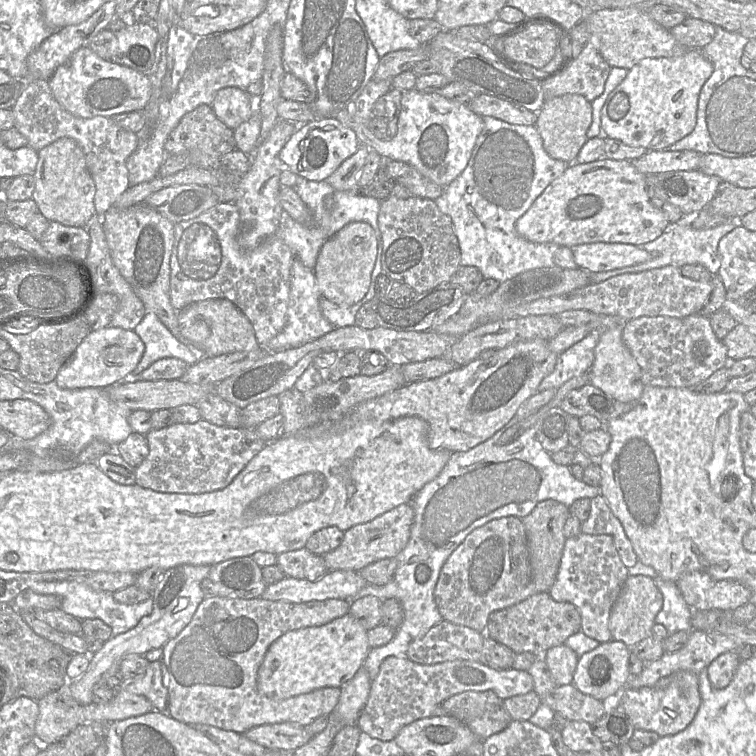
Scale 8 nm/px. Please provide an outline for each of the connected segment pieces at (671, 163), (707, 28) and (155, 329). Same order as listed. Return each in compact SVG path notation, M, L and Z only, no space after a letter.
M693 150L648 151L636 160L629 160L644 175L654 175L670 171L698 170L703 154Z
M686 17L686 19L670 30L673 37L689 49L702 49L709 44L716 33L716 27L706 21Z
M147 312L134 329L145 344L145 352L133 377L163 358L177 358L188 365L196 364L201 355L194 355L188 345L181 342L152 312Z

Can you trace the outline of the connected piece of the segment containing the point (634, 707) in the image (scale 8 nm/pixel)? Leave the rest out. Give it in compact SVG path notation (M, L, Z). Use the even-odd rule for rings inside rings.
M678 671L660 679L653 687L625 687L602 702L608 708L621 708L637 730L653 731L660 737L675 735L689 726L699 710L699 677L690 671Z

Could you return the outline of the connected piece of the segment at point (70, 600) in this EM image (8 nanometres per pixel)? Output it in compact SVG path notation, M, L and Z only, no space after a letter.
M74 581L39 582L30 587L30 590L43 595L56 595L61 598L61 607L65 613L70 614L80 621L85 619L100 619L111 627L112 635L116 636L135 627L142 617L149 615L153 609L153 599L137 604L123 604L114 599L111 592L97 591L88 585Z

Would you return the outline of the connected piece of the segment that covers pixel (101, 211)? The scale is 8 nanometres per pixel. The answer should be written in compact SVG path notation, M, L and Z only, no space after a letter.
M47 80L32 81L14 106L14 127L26 138L27 146L39 152L61 138L72 138L81 147L88 171L95 183L97 215L104 215L130 187L126 161L139 145L139 135L120 127L113 118L80 118L67 112L54 98Z

